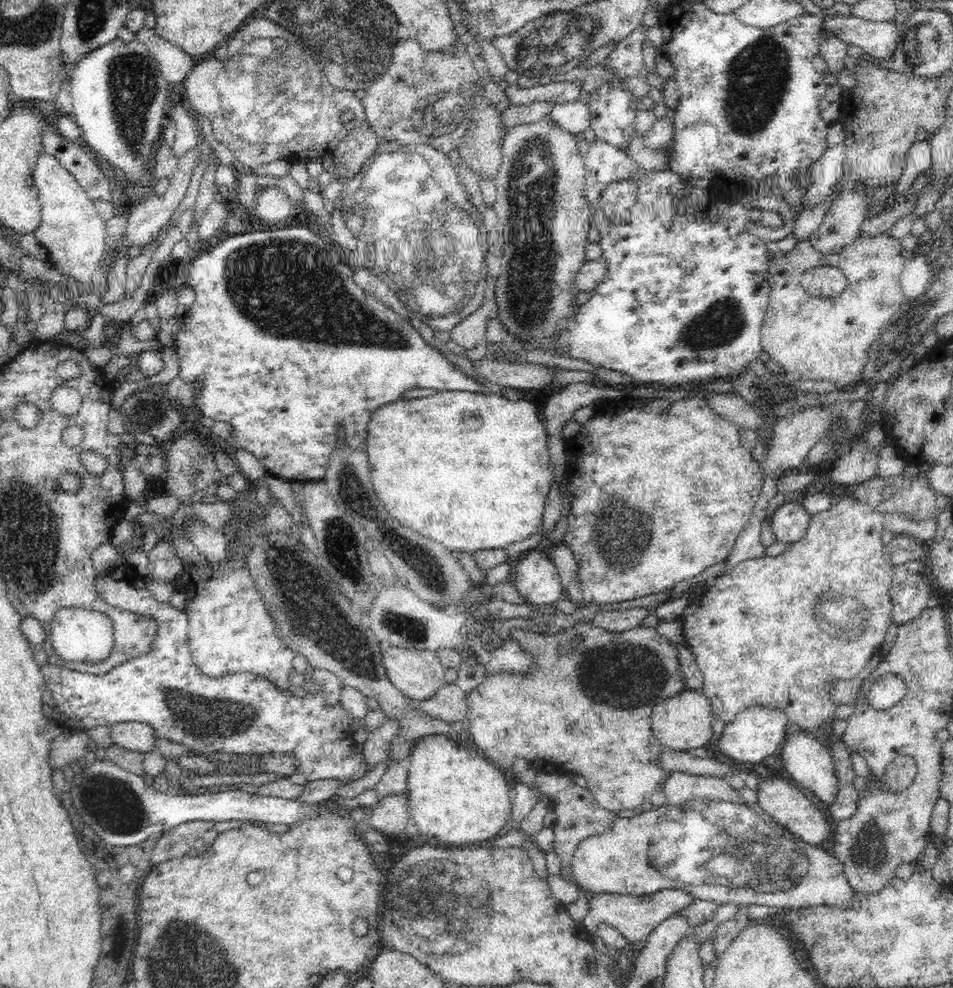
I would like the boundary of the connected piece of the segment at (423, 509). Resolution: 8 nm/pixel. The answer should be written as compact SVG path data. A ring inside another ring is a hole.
M438 391L427 397L399 399L396 402L380 406L370 417L367 428L368 436L364 442L370 463L371 483L376 496L384 508L402 526L417 530L422 536L442 544L454 553L505 548L512 542L520 542L520 540L529 538L541 528L542 514L544 514L550 484L554 478L552 463L550 463L551 455L547 445L545 421L542 414L537 412L540 412L538 406L524 399L512 401L502 395L468 391Z

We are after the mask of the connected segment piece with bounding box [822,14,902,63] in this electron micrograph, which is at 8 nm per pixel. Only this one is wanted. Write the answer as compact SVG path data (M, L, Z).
M851 14L824 17L822 23L842 42L862 47L864 53L880 63L894 54L902 31L902 27L895 25L894 21L874 22Z

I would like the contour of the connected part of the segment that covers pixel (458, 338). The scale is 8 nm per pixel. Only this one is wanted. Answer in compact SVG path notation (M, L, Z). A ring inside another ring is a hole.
M494 298L492 304L488 304L484 300L484 304L479 306L474 314L470 314L469 318L463 319L450 331L451 342L459 344L462 348L471 349L482 340L485 340L486 322L488 321L488 308L494 306Z

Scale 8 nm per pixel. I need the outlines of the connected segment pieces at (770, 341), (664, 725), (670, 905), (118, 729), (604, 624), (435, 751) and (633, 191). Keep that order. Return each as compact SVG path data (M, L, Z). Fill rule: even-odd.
M889 232L874 236L860 236L851 246L838 254L822 254L812 247L808 240L800 240L797 248L786 254L776 254L768 262L770 283L769 306L761 328L761 345L768 352L770 360L782 366L782 372L798 372L801 379L830 380L841 389L852 382L859 382L862 369L868 360L867 352L878 338L881 328L907 302L900 286L900 274L904 266L899 240L890 237ZM832 266L839 268L847 278L844 290L826 302L814 297L800 284L801 276L812 267Z
M688 689L667 698L653 709L652 717L652 733L665 750L687 751L706 746L715 732L711 702L702 691Z
M678 888L661 890L646 896L612 893L593 894L588 896L589 911L585 916L583 926L591 934L601 923L607 923L624 935L630 943L645 941L652 930L659 926L663 920L673 914L680 913L695 899L692 894Z
M124 722L111 725L109 732L113 744L132 752L150 752L155 750L154 744L158 736L152 726L140 722Z
M635 607L632 609L612 611L600 608L599 613L594 616L592 623L601 629L621 633L641 625L642 620L648 614L654 614L654 608Z
M431 734L419 738L409 754L407 799L411 822L418 826L420 834L433 835L431 839L437 846L463 847L492 840L498 832L509 824L513 807L513 792L508 788L505 771L492 763L481 753L470 752L448 735Z
M635 180L610 182L600 198L600 208L612 221L621 224L628 220L632 206L637 202L638 184Z

